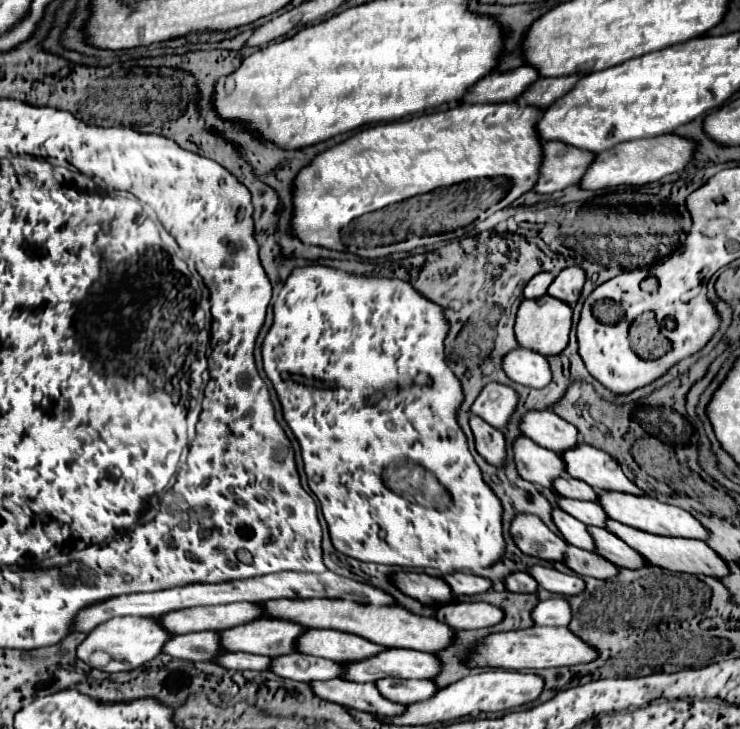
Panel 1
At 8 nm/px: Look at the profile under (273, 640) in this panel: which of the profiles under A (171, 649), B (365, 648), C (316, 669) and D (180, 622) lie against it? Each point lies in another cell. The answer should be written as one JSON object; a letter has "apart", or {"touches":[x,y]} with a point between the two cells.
{"A":{"touches":[219,641]},"B":{"touches":[299,637]},"C":{"touches":[283,655]},"D":{"touches":[242,623]}}

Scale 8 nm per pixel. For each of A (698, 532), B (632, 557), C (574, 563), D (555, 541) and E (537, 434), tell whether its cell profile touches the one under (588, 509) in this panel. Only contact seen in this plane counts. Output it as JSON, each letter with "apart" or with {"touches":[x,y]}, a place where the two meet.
{"A":{"touches":[602,509]},"B":{"touches":[596,525]},"C":"apart","D":"apart","E":"apart"}

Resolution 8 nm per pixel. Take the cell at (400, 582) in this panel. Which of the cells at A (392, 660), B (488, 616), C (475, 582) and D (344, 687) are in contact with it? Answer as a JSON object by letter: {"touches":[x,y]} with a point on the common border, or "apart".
{"A":"apart","B":{"touches":[443,603]},"C":{"touches":[447,585]},"D":"apart"}

